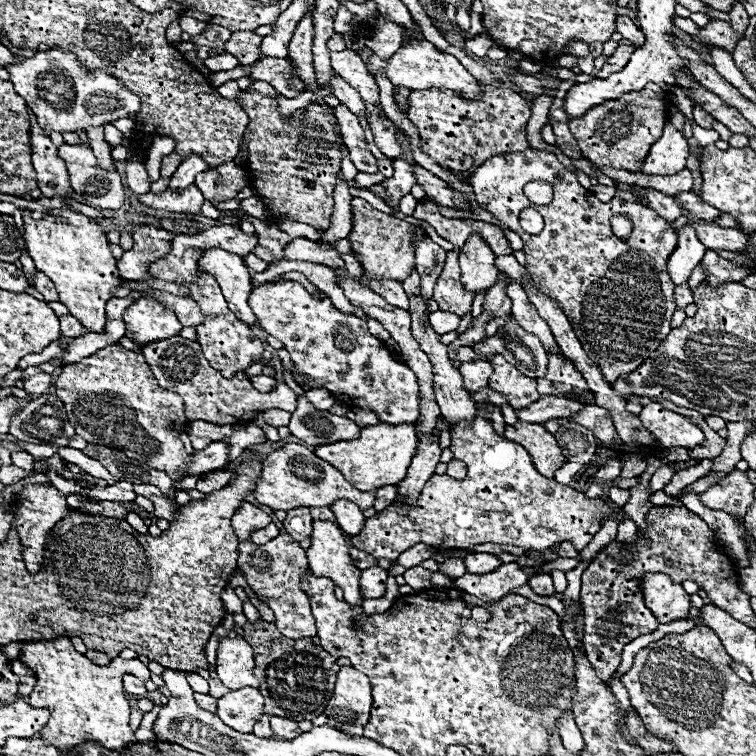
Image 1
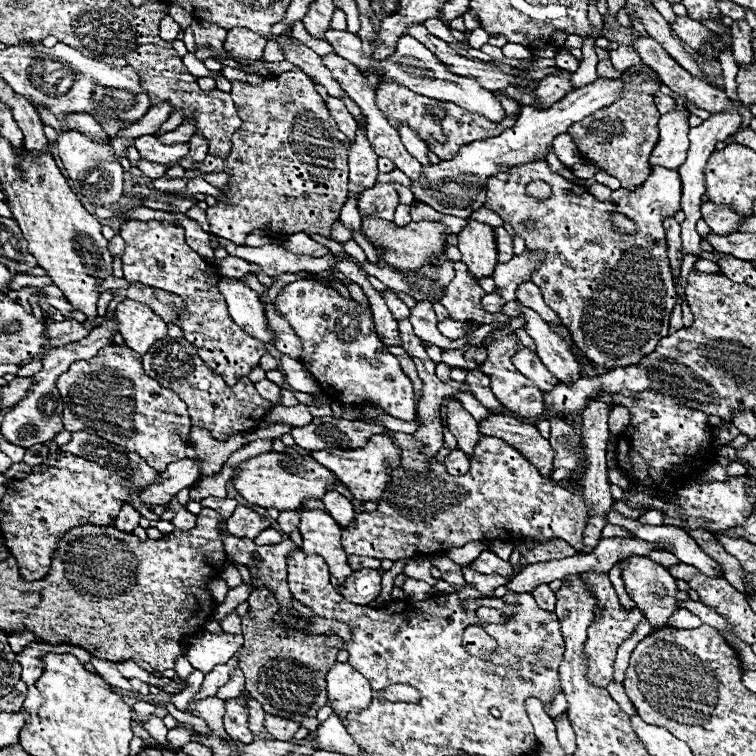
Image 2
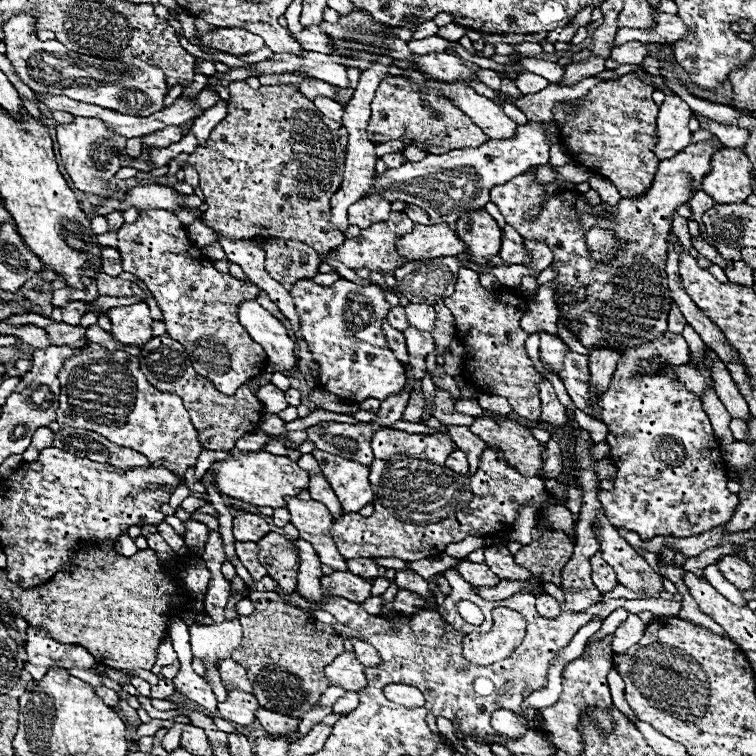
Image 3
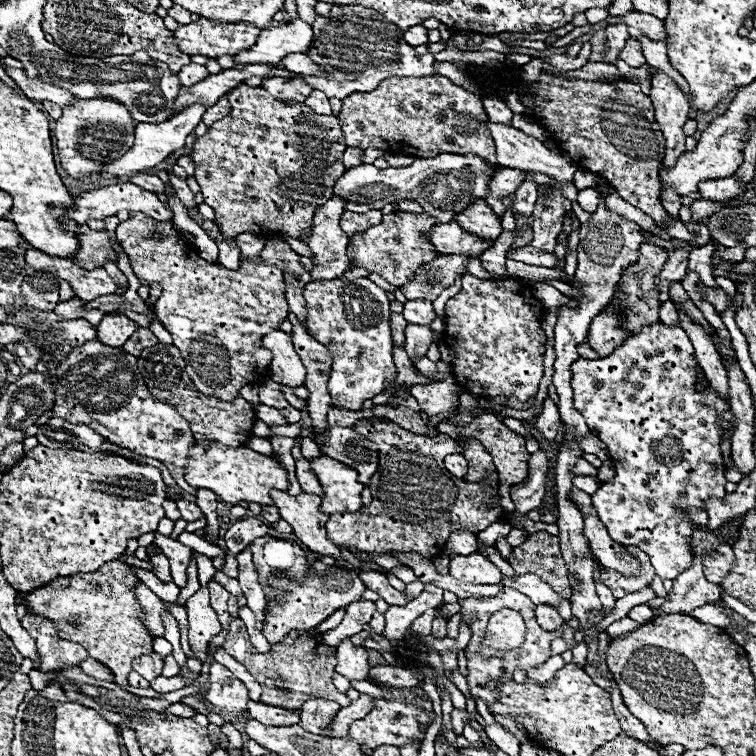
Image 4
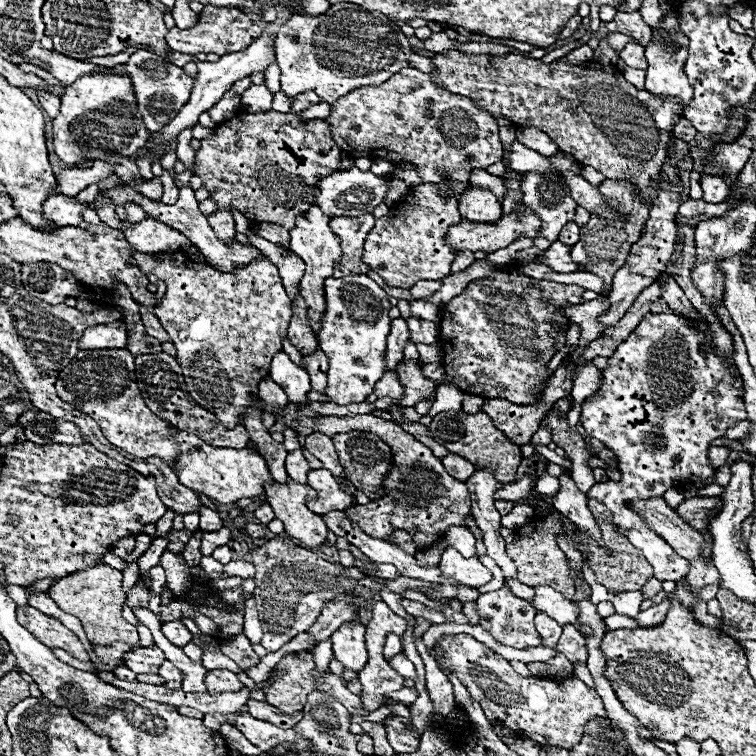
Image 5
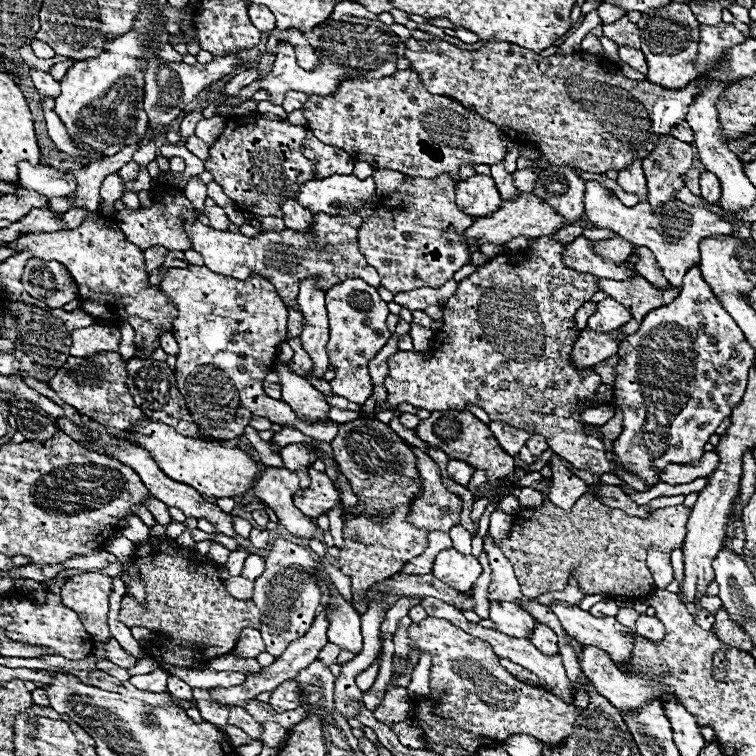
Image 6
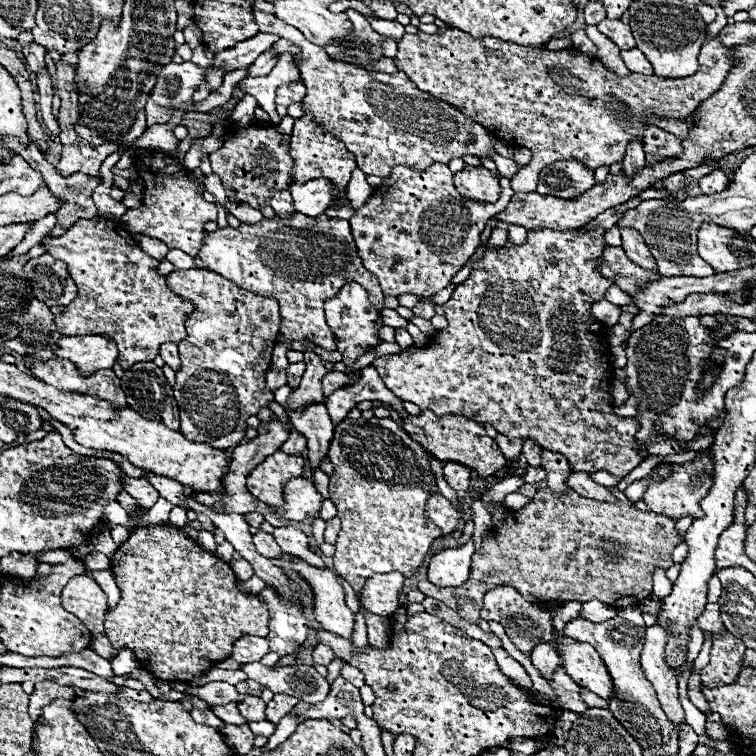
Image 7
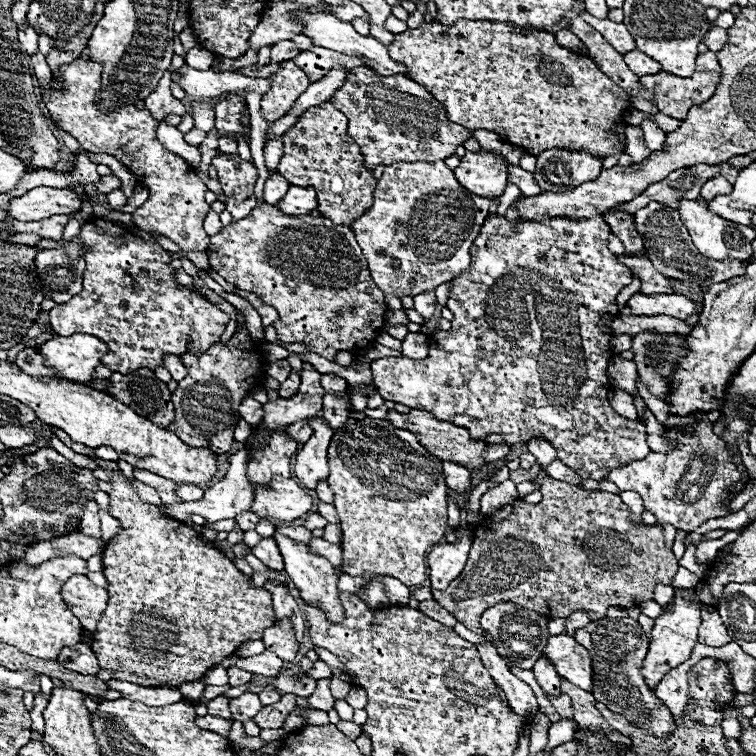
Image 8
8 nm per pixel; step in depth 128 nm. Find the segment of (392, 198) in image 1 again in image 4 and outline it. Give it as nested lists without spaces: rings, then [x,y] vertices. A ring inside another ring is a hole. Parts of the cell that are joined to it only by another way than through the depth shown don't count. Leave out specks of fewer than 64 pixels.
[[[368,210],[364,214],[356,214],[356,212],[344,212],[340,218],[340,228],[352,238],[354,234],[362,234],[366,232],[370,226],[378,224],[382,220],[382,212],[380,210]]]

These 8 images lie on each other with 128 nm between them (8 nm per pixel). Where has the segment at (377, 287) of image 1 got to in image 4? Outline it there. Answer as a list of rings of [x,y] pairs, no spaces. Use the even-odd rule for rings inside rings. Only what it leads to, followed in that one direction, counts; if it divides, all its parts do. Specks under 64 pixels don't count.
[[[392,314],[390,316],[390,328],[392,328],[392,340],[394,346],[404,346],[404,328],[408,322],[402,318],[402,314]]]

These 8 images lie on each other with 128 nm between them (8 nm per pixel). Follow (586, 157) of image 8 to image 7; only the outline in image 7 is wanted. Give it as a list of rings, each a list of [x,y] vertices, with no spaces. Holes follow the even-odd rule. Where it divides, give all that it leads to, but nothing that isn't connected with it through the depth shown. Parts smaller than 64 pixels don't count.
[[[562,160],[546,166],[538,174],[538,194],[574,198],[594,186],[594,170],[578,160]]]

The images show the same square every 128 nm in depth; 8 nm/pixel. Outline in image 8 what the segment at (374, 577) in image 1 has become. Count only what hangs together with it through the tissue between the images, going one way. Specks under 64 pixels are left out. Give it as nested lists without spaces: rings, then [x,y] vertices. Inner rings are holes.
[[[278,622],[278,624],[270,626],[264,632],[262,642],[264,642],[266,650],[272,650],[284,662],[292,662],[296,658],[298,644],[294,642],[294,634],[292,634],[292,624],[290,622]]]

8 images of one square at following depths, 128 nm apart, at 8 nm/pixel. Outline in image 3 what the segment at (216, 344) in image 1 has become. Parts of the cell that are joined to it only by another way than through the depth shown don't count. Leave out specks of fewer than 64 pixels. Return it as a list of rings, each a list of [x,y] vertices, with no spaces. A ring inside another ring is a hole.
[[[140,210],[138,220],[132,224],[122,224],[118,230],[118,252],[122,254],[122,266],[124,272],[130,272],[138,276],[152,296],[156,298],[162,314],[164,314],[164,324],[168,330],[168,336],[172,340],[178,340],[186,354],[192,358],[194,370],[210,380],[216,390],[222,394],[232,396],[242,384],[250,382],[256,374],[260,374],[266,366],[266,354],[262,346],[258,346],[246,328],[238,322],[238,306],[240,302],[246,300],[256,300],[260,296],[260,288],[252,284],[250,280],[238,280],[230,274],[218,272],[208,258],[196,258],[192,256],[192,242],[186,236],[184,224],[168,210]]]

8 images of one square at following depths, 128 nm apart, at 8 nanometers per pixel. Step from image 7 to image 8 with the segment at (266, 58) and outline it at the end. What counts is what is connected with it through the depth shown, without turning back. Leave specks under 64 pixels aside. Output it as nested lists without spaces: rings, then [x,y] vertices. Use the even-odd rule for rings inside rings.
[[[292,40],[286,42],[278,42],[272,46],[272,62],[284,62],[286,58],[296,58],[300,54],[300,50],[296,48],[296,44]]]

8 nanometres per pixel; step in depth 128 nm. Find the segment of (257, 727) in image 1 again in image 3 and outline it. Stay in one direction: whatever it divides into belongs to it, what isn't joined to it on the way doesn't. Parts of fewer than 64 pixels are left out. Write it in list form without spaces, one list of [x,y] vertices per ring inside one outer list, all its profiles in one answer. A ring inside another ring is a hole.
[[[228,686],[226,692],[228,692],[228,698],[224,702],[218,702],[220,714],[226,720],[230,720],[234,724],[240,724],[240,726],[252,724],[256,720],[254,710],[258,708],[256,696],[250,694],[250,692],[244,692],[240,688],[234,688],[234,686]]]

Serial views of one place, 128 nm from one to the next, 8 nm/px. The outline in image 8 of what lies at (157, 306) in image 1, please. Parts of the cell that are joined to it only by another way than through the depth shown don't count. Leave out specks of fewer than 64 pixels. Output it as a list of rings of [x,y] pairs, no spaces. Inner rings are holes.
[[[86,334],[74,336],[54,336],[40,346],[40,354],[48,368],[54,368],[62,378],[86,384],[92,378],[92,370],[100,366],[100,358],[108,352],[108,346]]]

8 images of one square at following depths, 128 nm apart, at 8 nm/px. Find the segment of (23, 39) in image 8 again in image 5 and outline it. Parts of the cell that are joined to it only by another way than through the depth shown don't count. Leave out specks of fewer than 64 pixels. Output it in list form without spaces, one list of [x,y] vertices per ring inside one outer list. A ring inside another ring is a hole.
[[[40,88],[40,90],[38,90],[38,100],[40,100],[44,112],[46,112],[50,118],[56,118],[56,116],[58,116],[58,102],[60,102],[58,96],[54,96],[48,88]]]

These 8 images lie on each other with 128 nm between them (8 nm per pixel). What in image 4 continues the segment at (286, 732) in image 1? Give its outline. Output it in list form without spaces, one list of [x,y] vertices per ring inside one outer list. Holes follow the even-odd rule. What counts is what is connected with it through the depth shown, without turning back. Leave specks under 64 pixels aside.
[[[248,702],[250,718],[266,724],[266,726],[294,726],[300,722],[300,714],[294,710],[284,710],[278,706],[262,704],[262,702]]]

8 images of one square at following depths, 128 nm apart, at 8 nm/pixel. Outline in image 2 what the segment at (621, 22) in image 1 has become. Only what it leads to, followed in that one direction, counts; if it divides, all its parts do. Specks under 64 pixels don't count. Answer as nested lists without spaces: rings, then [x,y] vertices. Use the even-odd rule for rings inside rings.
[[[638,38],[634,42],[634,50],[638,50],[642,64],[660,76],[662,84],[688,98],[696,108],[716,114],[728,106],[728,96],[724,90],[718,90],[708,82],[702,82],[702,78],[682,70],[682,66],[678,66],[678,62],[674,62],[674,58],[670,58],[652,38]]]

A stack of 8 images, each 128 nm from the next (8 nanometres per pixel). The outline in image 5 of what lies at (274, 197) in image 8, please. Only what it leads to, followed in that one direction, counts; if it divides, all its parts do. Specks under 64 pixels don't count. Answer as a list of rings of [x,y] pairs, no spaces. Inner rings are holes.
[[[310,206],[304,214],[300,214],[296,218],[296,226],[290,230],[290,250],[306,262],[306,274],[300,280],[300,292],[302,292],[302,298],[306,300],[308,322],[316,336],[322,330],[322,312],[326,310],[324,280],[332,276],[334,262],[338,262],[338,258],[342,258],[338,236],[332,234],[330,226],[326,226],[326,218],[330,218],[330,216],[322,214],[322,210],[318,210],[318,206]]]

